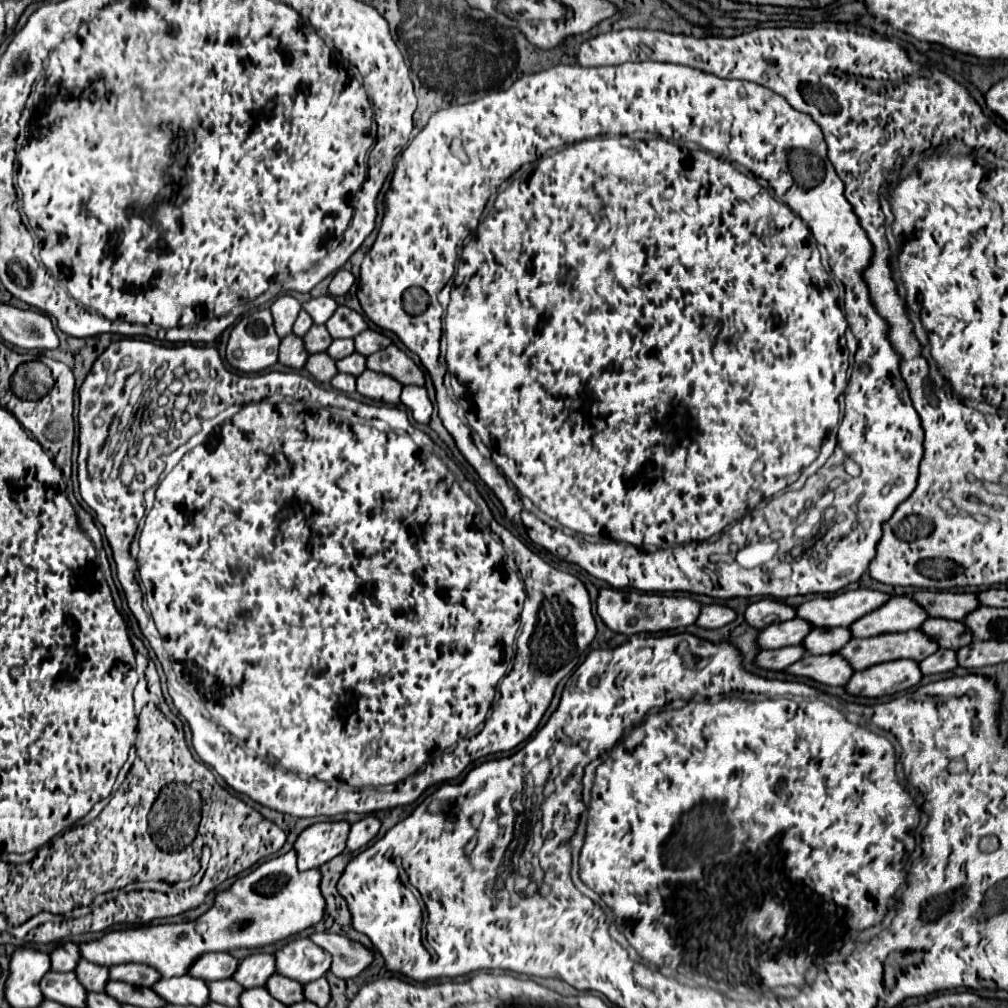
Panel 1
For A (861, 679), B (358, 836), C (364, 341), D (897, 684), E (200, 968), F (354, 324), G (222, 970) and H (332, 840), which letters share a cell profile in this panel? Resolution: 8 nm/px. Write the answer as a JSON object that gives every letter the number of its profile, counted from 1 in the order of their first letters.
{"A":1,"B":2,"C":3,"D":1,"E":4,"F":5,"G":4,"H":6}

